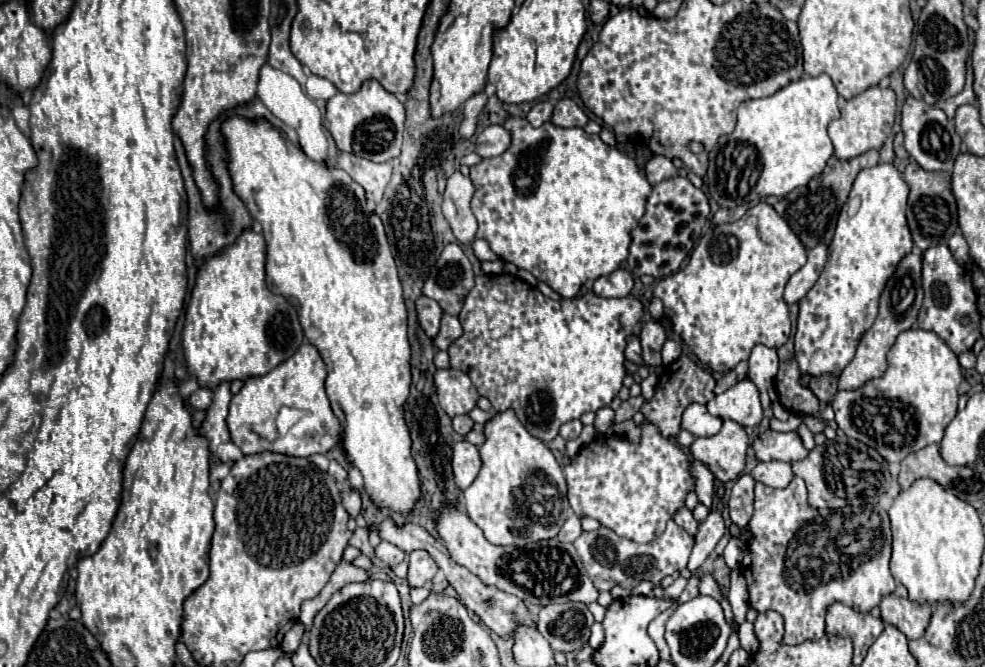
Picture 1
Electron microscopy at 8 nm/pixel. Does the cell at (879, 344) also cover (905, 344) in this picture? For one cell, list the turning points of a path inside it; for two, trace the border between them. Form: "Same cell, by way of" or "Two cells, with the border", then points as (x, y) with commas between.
Two cells, with the border (866, 382), (870, 379), (880, 378), (886, 372), (887, 356), (890, 349), (894, 346), (898, 335), (902, 331), (916, 327)

